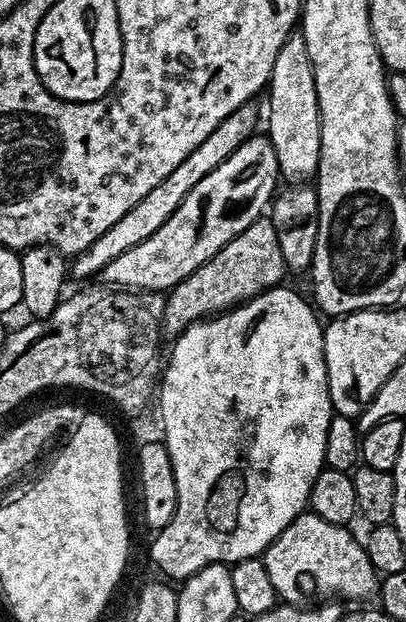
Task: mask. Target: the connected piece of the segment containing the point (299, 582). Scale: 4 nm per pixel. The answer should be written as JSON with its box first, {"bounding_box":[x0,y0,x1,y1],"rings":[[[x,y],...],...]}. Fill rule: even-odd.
{"bounding_box":[263,512,378,606],"rings":[[[305,512],[297,516],[278,537],[265,548],[263,560],[266,572],[276,589],[276,597],[281,603],[290,606],[315,606],[332,599],[368,598],[377,593],[378,575],[374,564],[370,564],[370,556],[364,550],[363,541],[352,535],[353,531],[346,526],[330,524],[330,520],[322,520],[322,516]]]}

